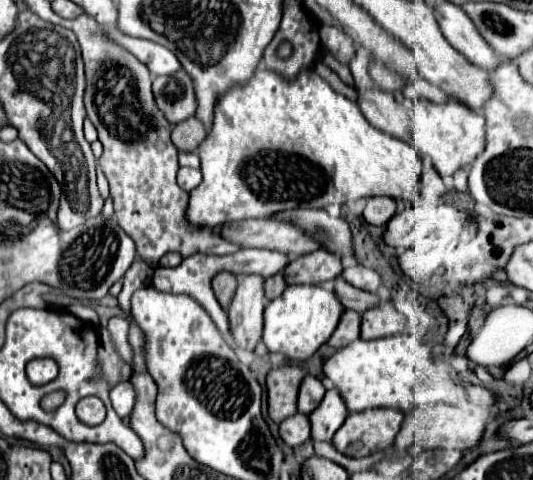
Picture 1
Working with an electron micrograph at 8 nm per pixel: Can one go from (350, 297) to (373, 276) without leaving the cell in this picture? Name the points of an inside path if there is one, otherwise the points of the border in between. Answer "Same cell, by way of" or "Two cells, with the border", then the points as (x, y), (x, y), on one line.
Two cells, with the border (341, 276), (347, 283), (353, 285), (353, 287), (357, 287), (357, 289), (362, 289)

